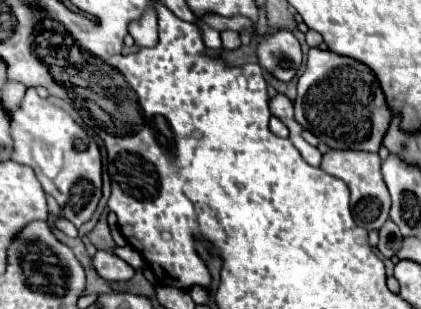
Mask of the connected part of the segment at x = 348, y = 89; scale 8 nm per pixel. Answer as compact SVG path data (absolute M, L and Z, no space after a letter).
M313 47L307 55L307 67L297 83L295 119L315 133L331 149L379 151L381 139L391 123L391 107L375 73L353 57L335 55L329 49Z

